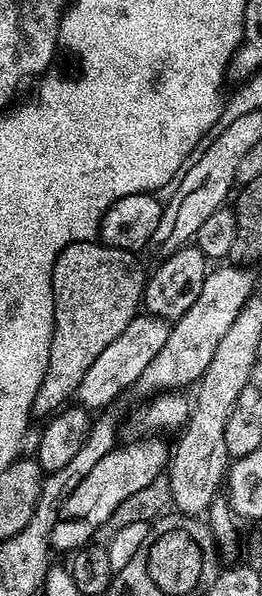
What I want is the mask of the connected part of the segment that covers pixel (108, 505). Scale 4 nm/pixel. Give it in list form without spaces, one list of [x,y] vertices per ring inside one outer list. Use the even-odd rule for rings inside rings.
[[[148,437],[152,439],[140,439],[137,443],[128,443],[113,447],[82,481],[78,481],[78,489],[64,498],[60,504],[60,511],[56,515],[54,525],[48,534],[48,541],[53,552],[68,551],[75,553],[81,547],[93,542],[98,530],[105,521],[126,501],[126,497],[138,493],[150,481],[161,478],[165,474],[170,458],[169,444],[164,444],[160,437]]]

